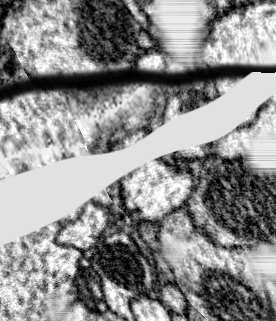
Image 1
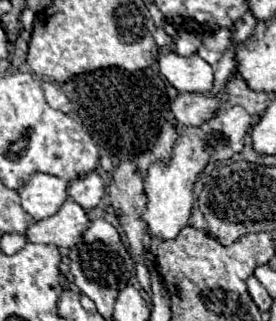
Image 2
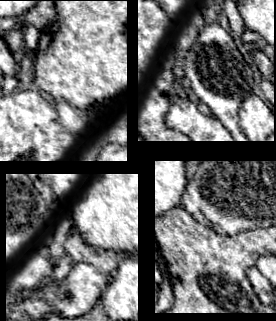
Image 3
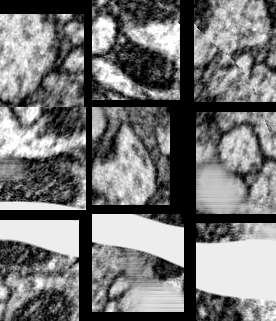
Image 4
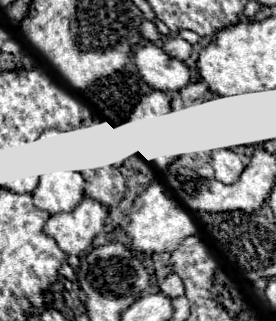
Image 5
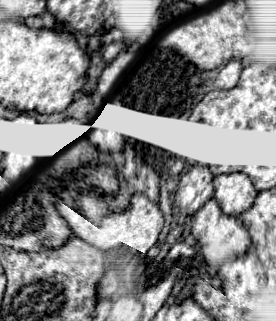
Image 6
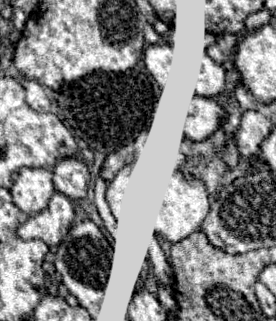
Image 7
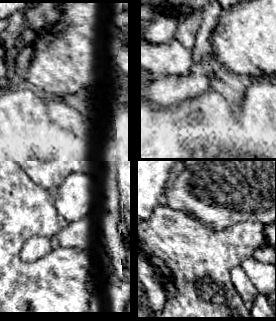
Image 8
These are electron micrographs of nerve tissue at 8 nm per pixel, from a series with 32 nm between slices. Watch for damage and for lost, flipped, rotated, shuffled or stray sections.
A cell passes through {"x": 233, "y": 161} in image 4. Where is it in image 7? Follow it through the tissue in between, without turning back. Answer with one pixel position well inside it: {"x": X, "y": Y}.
{"x": 33, "y": 193}

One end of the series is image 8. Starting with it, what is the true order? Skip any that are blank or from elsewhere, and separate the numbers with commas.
8, 2, 3, 7, 6, 1, 5, 4

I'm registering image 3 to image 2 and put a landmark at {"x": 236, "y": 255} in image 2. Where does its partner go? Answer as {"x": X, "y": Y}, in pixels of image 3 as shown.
{"x": 238, "y": 245}

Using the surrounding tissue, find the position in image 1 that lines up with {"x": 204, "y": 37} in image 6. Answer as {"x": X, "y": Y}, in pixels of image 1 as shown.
{"x": 52, "y": 57}

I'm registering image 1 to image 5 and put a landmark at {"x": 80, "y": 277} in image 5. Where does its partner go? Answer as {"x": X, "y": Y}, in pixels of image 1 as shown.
{"x": 95, "y": 266}

